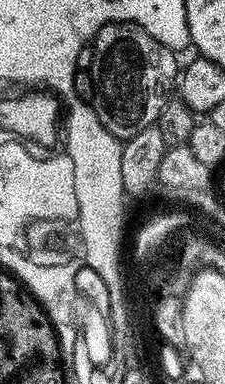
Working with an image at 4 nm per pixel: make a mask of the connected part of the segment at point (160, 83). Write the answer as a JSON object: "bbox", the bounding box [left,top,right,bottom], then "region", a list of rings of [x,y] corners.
{"bbox":[91,22,179,140],"region":[[[109,22],[101,26],[99,32],[93,37],[91,54],[93,50],[93,66],[91,73],[94,84],[94,96],[91,105],[96,110],[103,128],[111,132],[119,140],[124,140],[143,132],[143,128],[156,126],[157,118],[163,112],[165,103],[170,101],[172,92],[179,82],[178,55],[167,49],[155,36],[151,36],[136,22]]]}

